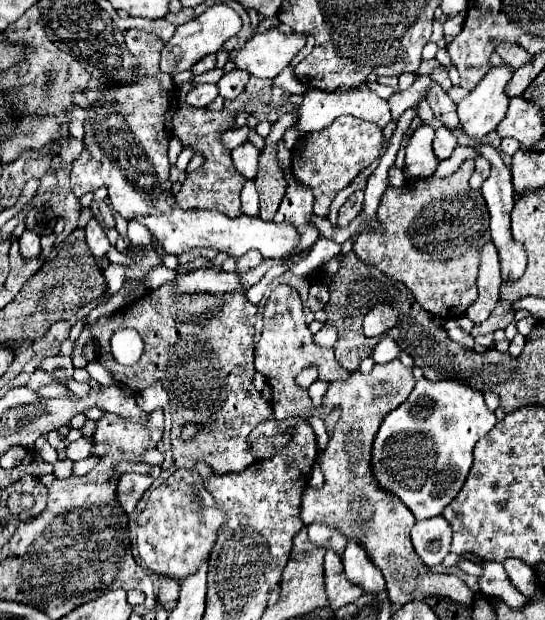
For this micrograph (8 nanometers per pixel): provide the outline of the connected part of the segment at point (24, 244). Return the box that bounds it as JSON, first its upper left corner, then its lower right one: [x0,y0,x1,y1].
[19,231,41,259]

